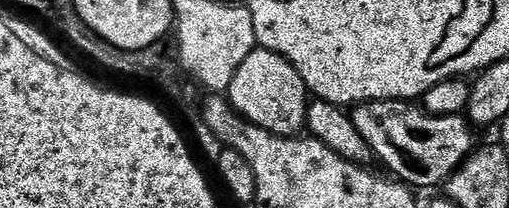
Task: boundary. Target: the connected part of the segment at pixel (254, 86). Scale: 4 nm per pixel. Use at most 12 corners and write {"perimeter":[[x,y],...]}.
{"perimeter":[[249,53],[225,95],[261,129],[304,130],[301,73],[277,53]]}

